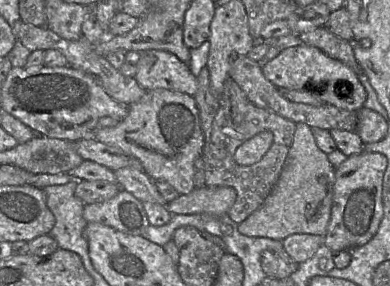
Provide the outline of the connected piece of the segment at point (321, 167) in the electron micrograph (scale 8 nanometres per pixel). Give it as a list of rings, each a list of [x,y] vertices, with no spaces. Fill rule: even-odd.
[[[297,123],[284,167],[263,204],[238,224],[238,231],[248,237],[283,240],[293,234],[325,236],[331,217],[335,167],[321,151],[312,129]]]

